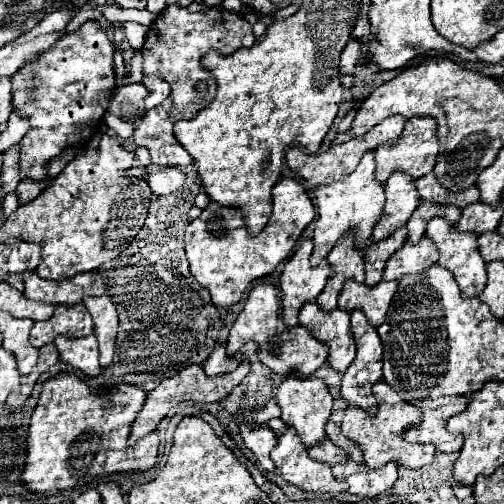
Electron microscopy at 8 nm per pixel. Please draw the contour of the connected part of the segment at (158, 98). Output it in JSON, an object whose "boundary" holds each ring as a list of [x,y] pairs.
{"boundary":[[[146,77],[142,79],[144,87],[150,91],[148,99],[146,99],[146,111],[158,107],[168,95],[170,95],[170,85],[164,81],[164,79],[158,79],[158,77]]]}

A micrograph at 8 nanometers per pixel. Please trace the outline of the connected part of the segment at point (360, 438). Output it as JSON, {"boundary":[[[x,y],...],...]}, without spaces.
{"boundary":[[[378,381],[376,383],[376,395],[378,395],[378,411],[374,415],[368,415],[368,411],[356,407],[356,405],[348,405],[348,409],[344,411],[344,419],[342,419],[342,431],[344,435],[348,435],[348,439],[356,441],[364,453],[364,463],[368,467],[382,467],[388,461],[396,461],[398,465],[404,465],[408,469],[420,469],[424,465],[428,465],[434,459],[436,447],[432,447],[430,443],[426,445],[414,445],[404,441],[404,431],[416,423],[420,423],[422,411],[416,405],[410,405],[406,401],[400,399],[398,393],[394,393],[394,389],[390,385],[386,385],[386,381]]]}

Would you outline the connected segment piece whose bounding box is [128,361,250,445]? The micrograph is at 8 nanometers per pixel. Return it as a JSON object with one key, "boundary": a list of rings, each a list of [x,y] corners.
{"boundary":[[[242,361],[232,373],[224,373],[224,375],[216,375],[216,377],[208,377],[200,365],[192,363],[192,365],[184,367],[180,373],[176,373],[174,377],[170,377],[170,379],[162,379],[160,385],[158,385],[154,391],[148,393],[144,407],[138,411],[138,417],[136,417],[134,423],[132,423],[132,431],[130,431],[130,439],[128,439],[128,443],[134,445],[140,437],[144,437],[146,433],[154,431],[156,425],[168,415],[170,407],[174,407],[174,405],[178,405],[178,403],[182,403],[182,401],[208,401],[208,403],[212,403],[212,401],[220,401],[220,399],[224,399],[224,397],[226,397],[226,395],[228,395],[228,393],[230,393],[230,391],[232,391],[232,389],[234,389],[234,387],[236,387],[246,375],[248,375],[248,371],[250,371],[250,363],[248,363],[248,361]]]}

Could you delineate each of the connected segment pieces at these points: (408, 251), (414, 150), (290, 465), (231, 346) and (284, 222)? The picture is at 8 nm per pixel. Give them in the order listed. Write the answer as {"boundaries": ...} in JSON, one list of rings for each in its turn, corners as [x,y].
{"boundaries":[[[[426,235],[418,243],[406,241],[386,261],[384,281],[400,281],[408,273],[422,273],[434,261],[438,261],[438,249]]],[[[412,117],[406,121],[406,127],[396,143],[382,143],[376,149],[376,177],[380,183],[384,183],[392,171],[406,171],[410,177],[418,179],[434,169],[436,155],[438,155],[438,125],[436,119],[426,117]]],[[[286,427],[282,435],[278,435],[278,443],[272,449],[270,459],[276,463],[278,471],[288,483],[304,491],[338,493],[348,489],[344,479],[338,481],[332,475],[328,463],[308,457],[304,443],[298,439],[298,435],[294,435],[292,427]]],[[[260,281],[248,293],[244,309],[242,309],[242,313],[238,315],[236,323],[230,329],[226,351],[230,351],[230,355],[238,353],[238,349],[250,339],[258,345],[260,361],[278,375],[286,375],[294,369],[300,375],[310,377],[328,357],[328,345],[314,339],[314,335],[308,327],[304,327],[304,325],[286,327],[284,325],[284,319],[282,319],[282,289],[278,285],[268,283],[268,281]]],[[[282,177],[272,187],[272,215],[258,235],[250,235],[242,211],[236,207],[224,207],[214,201],[202,211],[202,215],[186,227],[186,257],[194,279],[210,291],[212,303],[218,307],[230,307],[238,303],[254,279],[270,275],[276,265],[286,259],[296,247],[296,239],[314,219],[314,205],[298,179]]]]}

